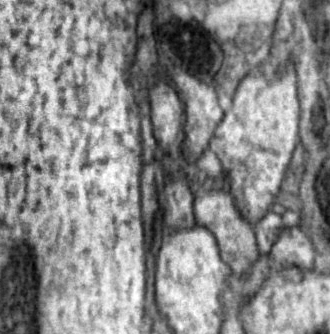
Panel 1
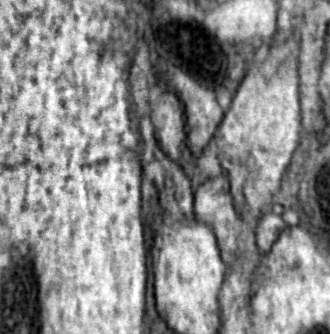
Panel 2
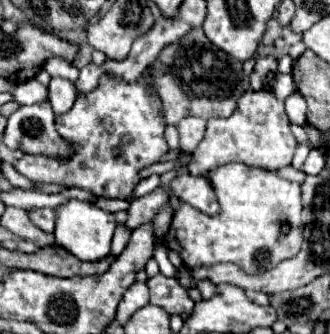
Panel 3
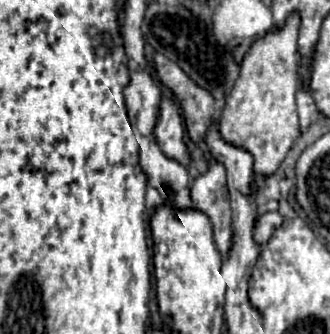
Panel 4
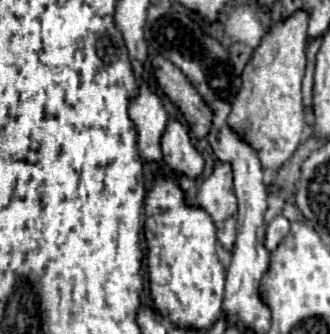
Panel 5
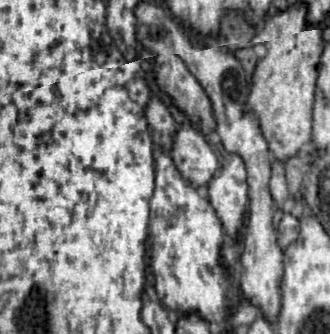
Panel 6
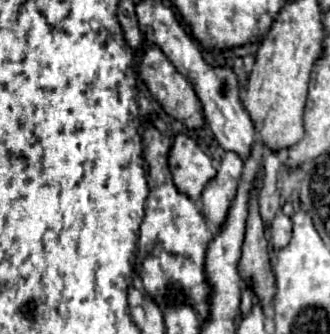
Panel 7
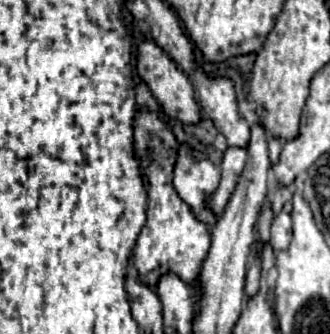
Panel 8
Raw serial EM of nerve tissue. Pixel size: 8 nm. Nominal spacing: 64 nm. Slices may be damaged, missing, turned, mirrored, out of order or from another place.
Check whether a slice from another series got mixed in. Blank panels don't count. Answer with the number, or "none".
3

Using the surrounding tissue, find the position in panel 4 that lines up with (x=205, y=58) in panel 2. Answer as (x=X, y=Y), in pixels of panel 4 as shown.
(x=201, y=52)

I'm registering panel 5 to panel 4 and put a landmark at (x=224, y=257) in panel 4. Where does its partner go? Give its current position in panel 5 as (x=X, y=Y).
(x=228, y=263)

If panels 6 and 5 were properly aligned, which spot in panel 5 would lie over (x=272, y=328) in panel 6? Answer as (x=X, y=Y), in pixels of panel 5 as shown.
(x=263, y=329)

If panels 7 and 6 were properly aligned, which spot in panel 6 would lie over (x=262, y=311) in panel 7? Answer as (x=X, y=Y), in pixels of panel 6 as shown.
(x=271, y=310)

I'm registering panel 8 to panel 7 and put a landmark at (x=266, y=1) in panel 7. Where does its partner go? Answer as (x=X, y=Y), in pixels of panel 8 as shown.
(x=266, y=1)

